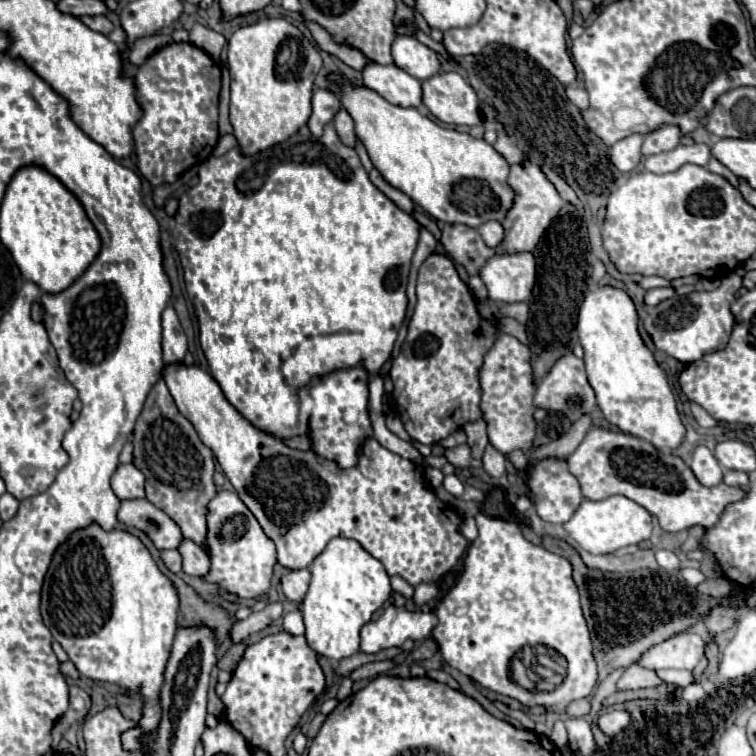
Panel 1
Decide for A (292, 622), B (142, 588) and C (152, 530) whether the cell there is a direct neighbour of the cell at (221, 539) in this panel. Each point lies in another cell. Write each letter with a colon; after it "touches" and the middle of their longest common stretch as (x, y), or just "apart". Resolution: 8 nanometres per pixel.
A: apart
B: apart
C: apart

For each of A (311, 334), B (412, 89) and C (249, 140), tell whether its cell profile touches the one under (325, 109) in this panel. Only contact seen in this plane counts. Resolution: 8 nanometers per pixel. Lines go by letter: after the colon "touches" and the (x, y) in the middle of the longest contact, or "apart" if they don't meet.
A: touches (323, 130)
B: apart
C: touches (311, 107)

